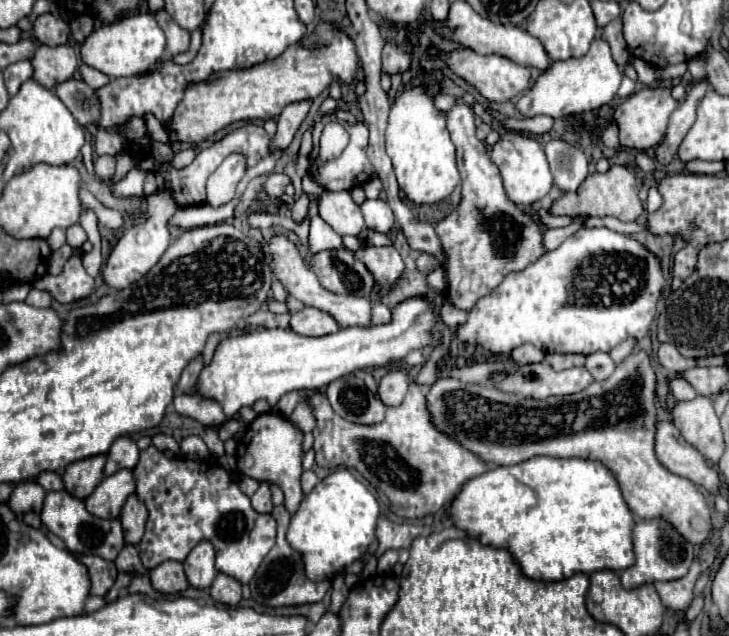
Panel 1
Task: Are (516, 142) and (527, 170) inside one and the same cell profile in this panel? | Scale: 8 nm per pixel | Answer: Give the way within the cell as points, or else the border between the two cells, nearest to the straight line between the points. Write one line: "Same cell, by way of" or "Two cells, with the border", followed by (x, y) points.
Same cell, by way of (531, 162)

